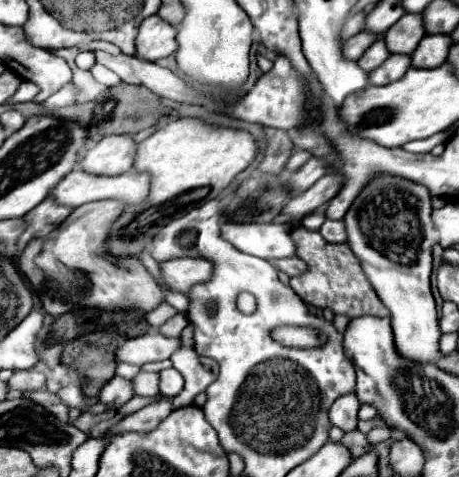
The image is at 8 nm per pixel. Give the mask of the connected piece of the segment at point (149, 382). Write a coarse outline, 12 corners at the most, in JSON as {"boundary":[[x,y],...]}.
{"boundary":[[139,372],[133,378],[137,396],[159,394],[159,374]]}

